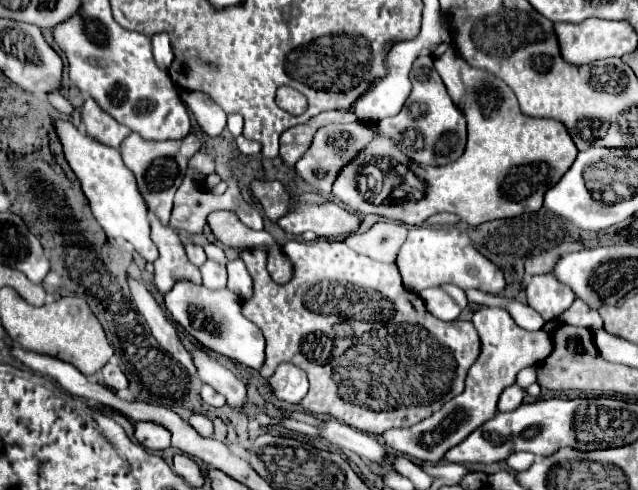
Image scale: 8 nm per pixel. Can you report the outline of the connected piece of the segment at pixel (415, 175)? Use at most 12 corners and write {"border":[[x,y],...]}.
{"border":[[448,47],[468,123],[422,167],[378,137],[334,183],[358,215],[468,225],[538,211],[578,155],[566,127]]}

